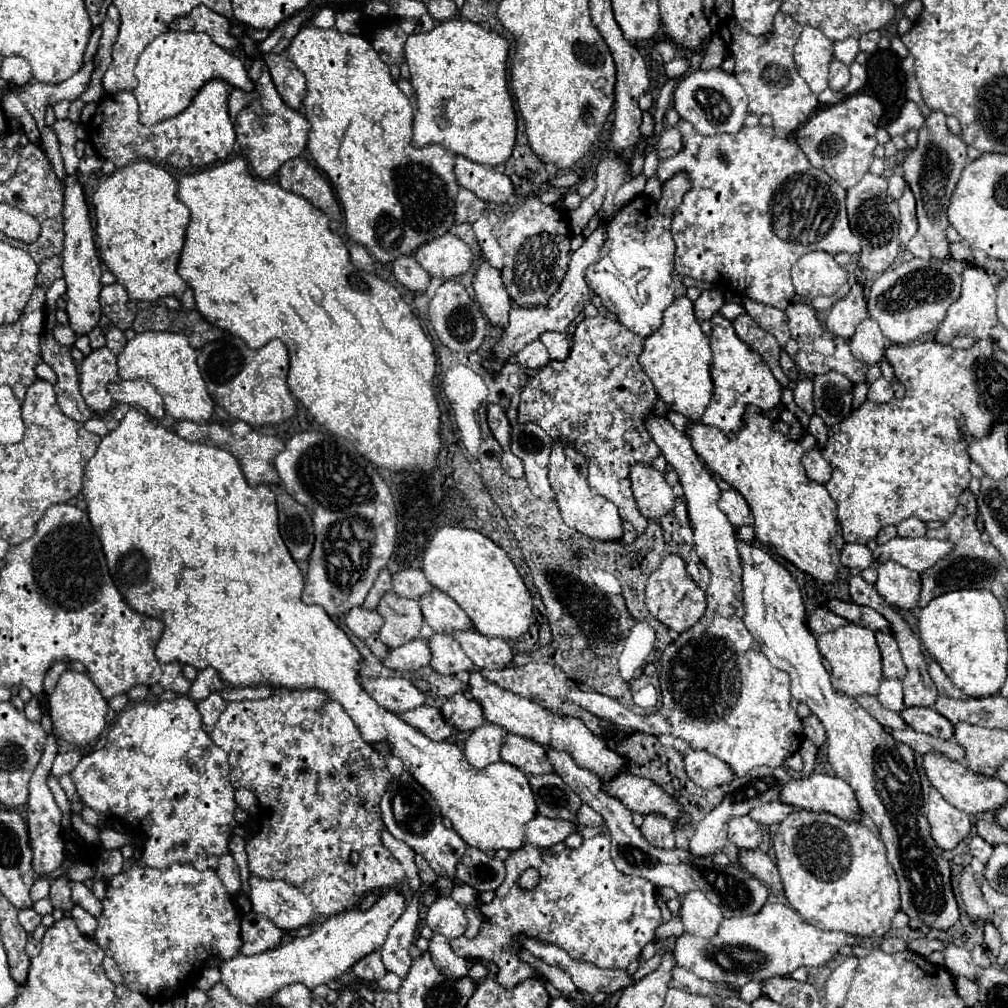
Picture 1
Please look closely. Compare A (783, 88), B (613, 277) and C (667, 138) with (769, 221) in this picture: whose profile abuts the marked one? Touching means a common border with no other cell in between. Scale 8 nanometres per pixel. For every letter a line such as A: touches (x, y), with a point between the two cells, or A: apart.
A: touches (777, 134)
B: touches (674, 244)
C: touches (681, 146)

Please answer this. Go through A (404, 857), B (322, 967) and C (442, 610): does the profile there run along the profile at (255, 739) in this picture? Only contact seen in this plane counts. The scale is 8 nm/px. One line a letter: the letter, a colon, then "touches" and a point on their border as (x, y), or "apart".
A: touches (391, 853)
B: touches (339, 911)
C: apart

